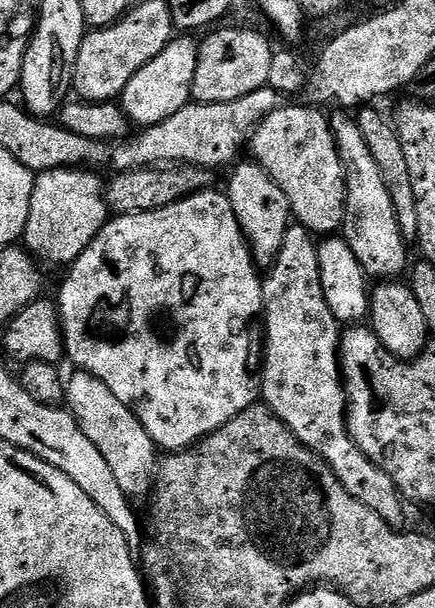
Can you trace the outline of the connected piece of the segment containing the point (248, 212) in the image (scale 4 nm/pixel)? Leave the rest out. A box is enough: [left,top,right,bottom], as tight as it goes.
[227,162,291,268]

